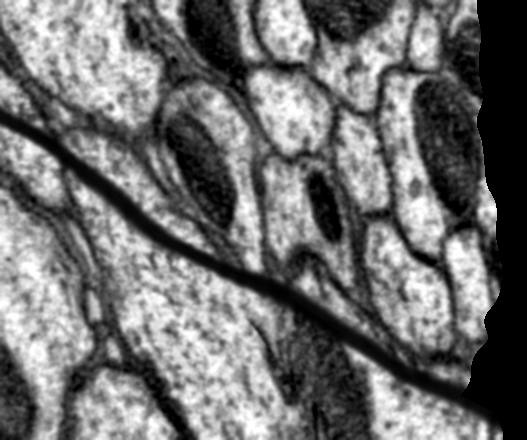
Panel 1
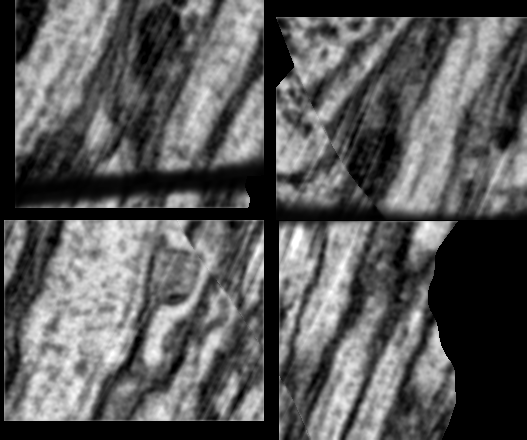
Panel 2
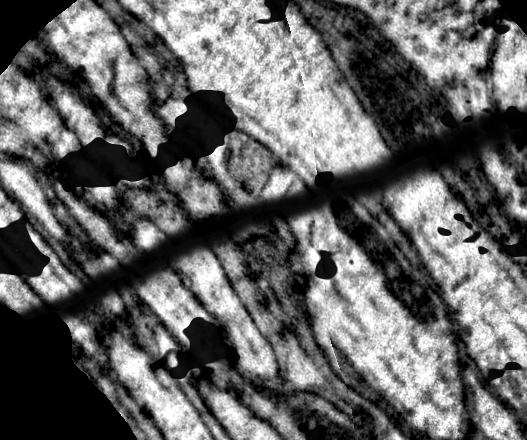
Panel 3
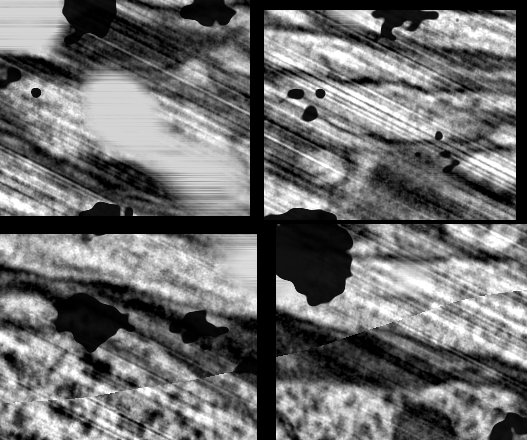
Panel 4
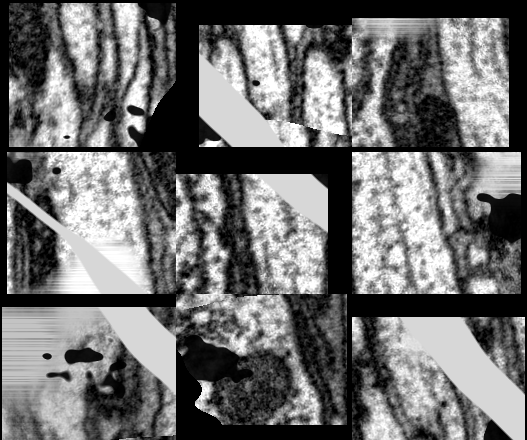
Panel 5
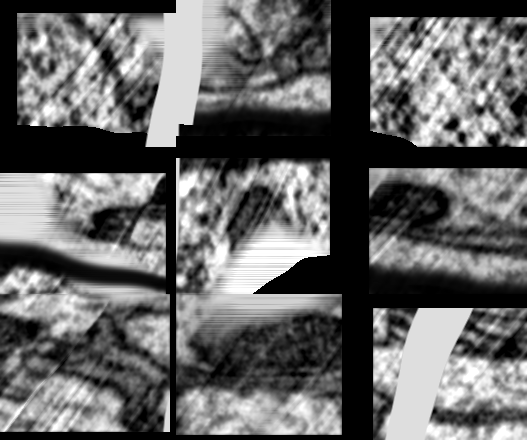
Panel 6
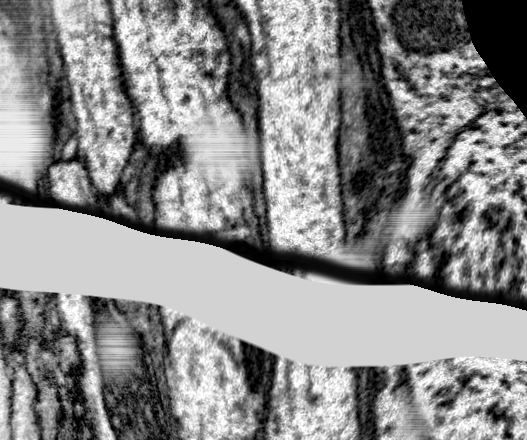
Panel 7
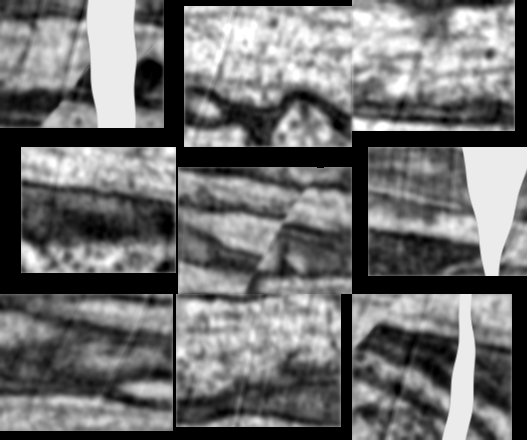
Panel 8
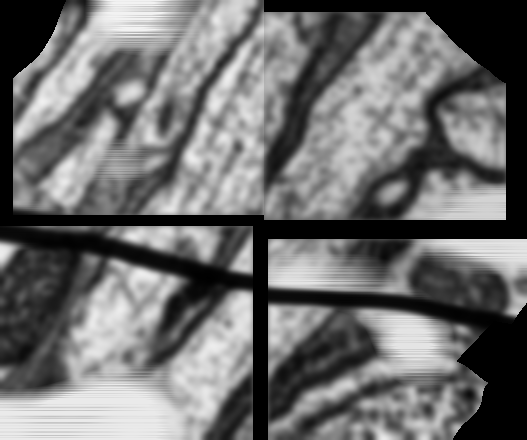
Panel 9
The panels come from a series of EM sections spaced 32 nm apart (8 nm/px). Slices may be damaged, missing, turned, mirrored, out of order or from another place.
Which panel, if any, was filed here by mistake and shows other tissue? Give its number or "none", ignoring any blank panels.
1

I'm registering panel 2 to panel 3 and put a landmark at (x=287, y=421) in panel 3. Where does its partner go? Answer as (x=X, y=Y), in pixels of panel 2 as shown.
(x=149, y=122)

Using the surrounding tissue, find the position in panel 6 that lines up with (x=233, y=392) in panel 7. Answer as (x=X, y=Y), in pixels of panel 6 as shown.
(x=98, y=200)

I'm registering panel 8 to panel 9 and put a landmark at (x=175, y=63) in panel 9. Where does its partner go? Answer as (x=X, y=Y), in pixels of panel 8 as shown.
(x=335, y=286)

